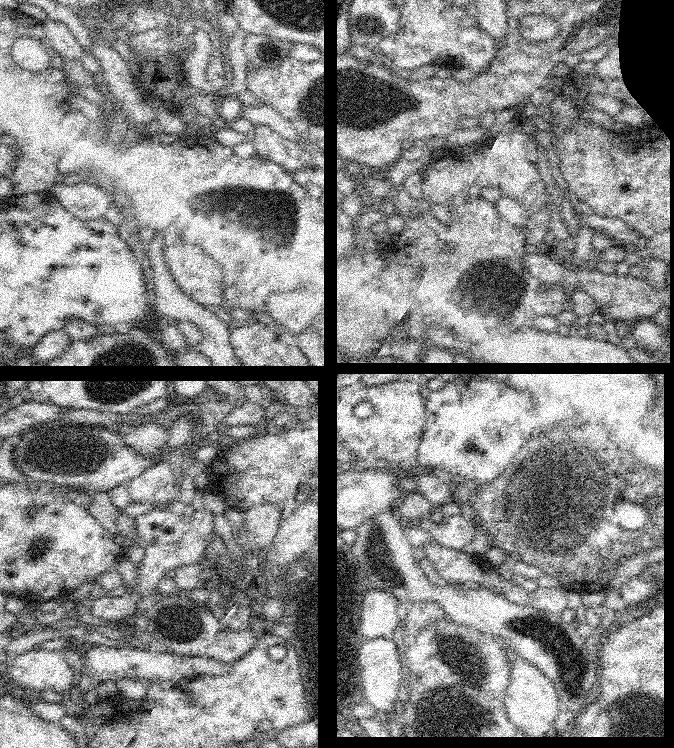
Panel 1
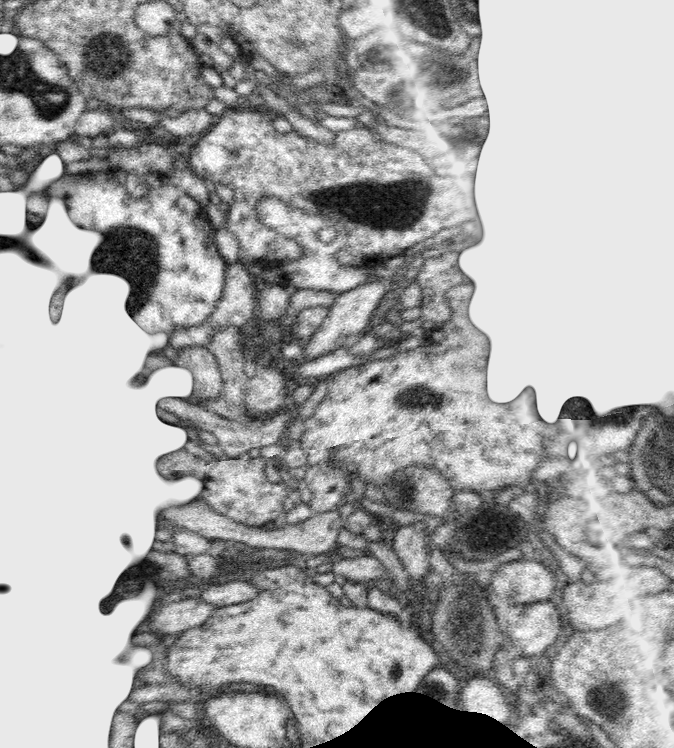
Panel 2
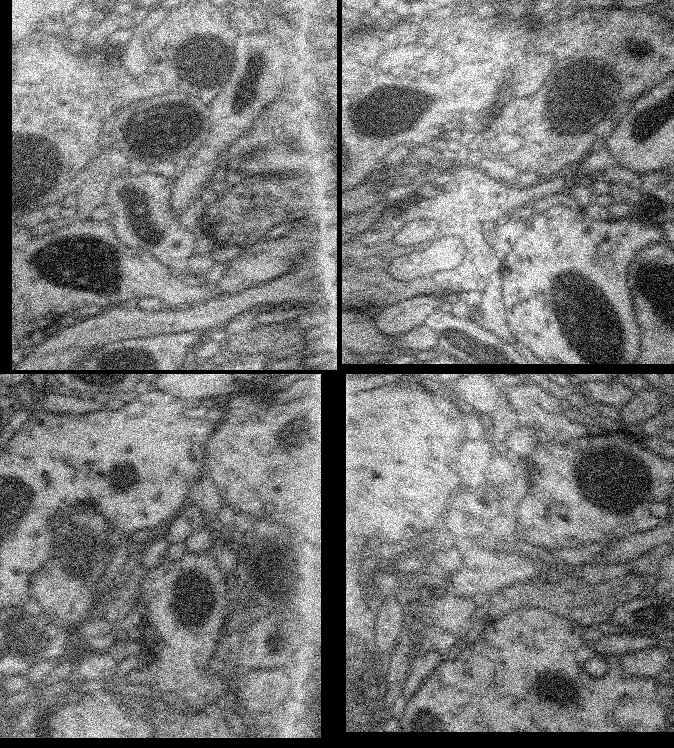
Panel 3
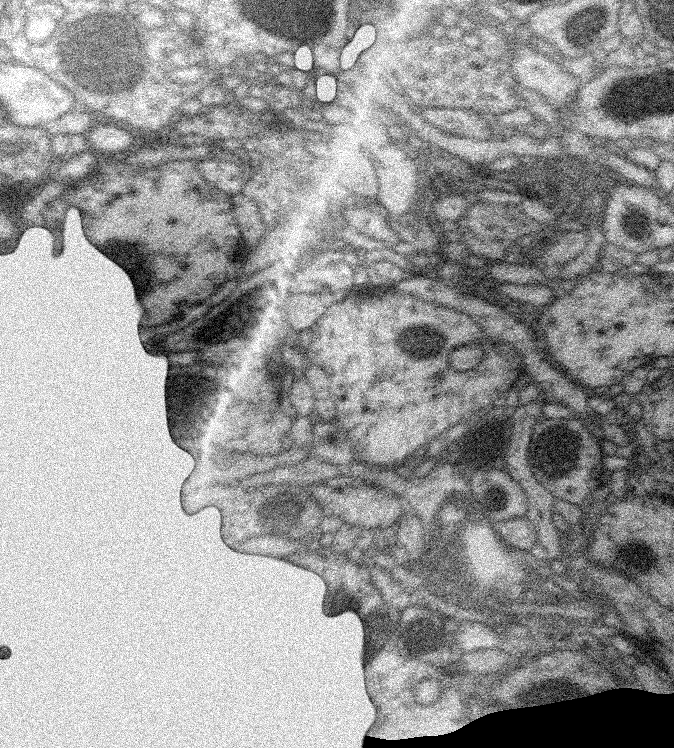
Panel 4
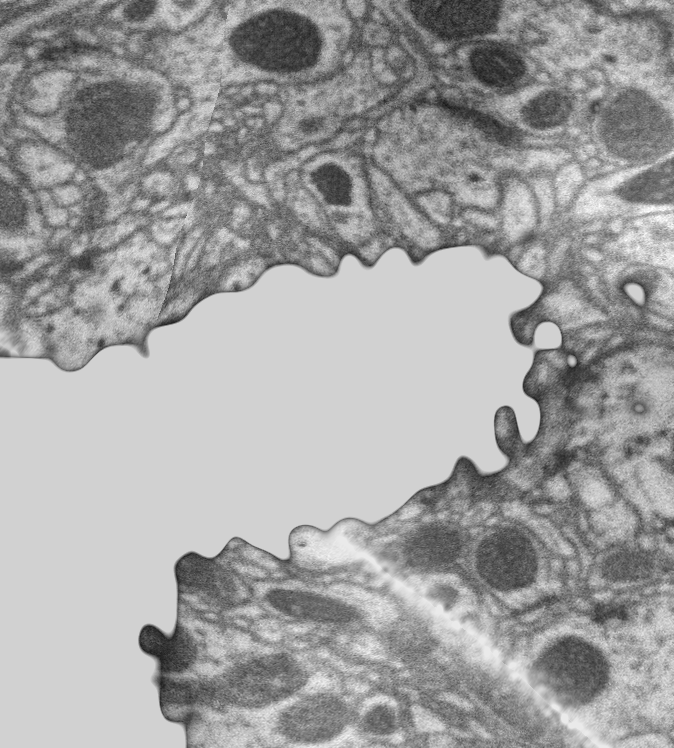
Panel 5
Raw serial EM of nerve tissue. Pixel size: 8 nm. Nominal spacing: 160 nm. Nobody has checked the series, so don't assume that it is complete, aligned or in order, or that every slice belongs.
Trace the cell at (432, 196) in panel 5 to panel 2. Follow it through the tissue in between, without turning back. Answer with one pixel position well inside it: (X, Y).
(382, 189)

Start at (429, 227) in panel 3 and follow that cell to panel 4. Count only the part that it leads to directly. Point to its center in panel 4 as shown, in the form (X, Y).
(396, 171)

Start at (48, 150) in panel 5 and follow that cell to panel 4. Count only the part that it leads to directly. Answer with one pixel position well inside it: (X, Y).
(30, 97)

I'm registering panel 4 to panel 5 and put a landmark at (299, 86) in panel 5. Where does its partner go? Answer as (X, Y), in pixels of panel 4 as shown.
(318, 48)

